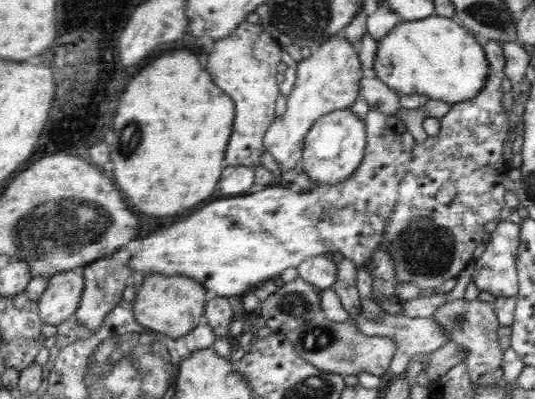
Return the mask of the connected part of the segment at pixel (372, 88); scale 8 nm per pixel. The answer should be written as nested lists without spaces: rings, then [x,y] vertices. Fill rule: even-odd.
[[[376,76],[362,78],[359,92],[371,109],[378,109],[379,113],[387,116],[394,116],[402,108],[398,93]]]

